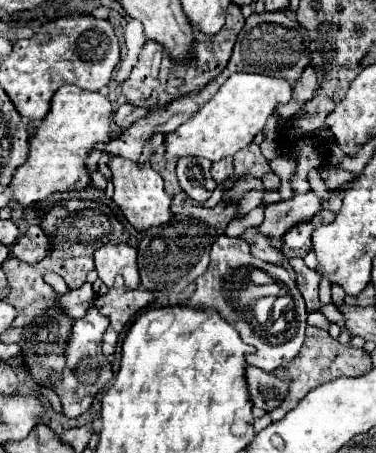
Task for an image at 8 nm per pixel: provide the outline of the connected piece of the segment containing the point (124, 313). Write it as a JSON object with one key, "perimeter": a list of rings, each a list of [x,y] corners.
{"perimeter":[[[120,277],[116,279],[114,287],[110,287],[110,291],[106,295],[96,299],[98,311],[102,311],[102,315],[110,317],[110,325],[108,325],[108,331],[104,333],[104,341],[102,341],[104,355],[114,353],[120,333],[126,329],[126,325],[132,321],[132,317],[136,317],[146,305],[152,305],[152,303],[154,303],[154,297],[150,291],[128,289],[128,287],[124,287],[124,281]]]}

